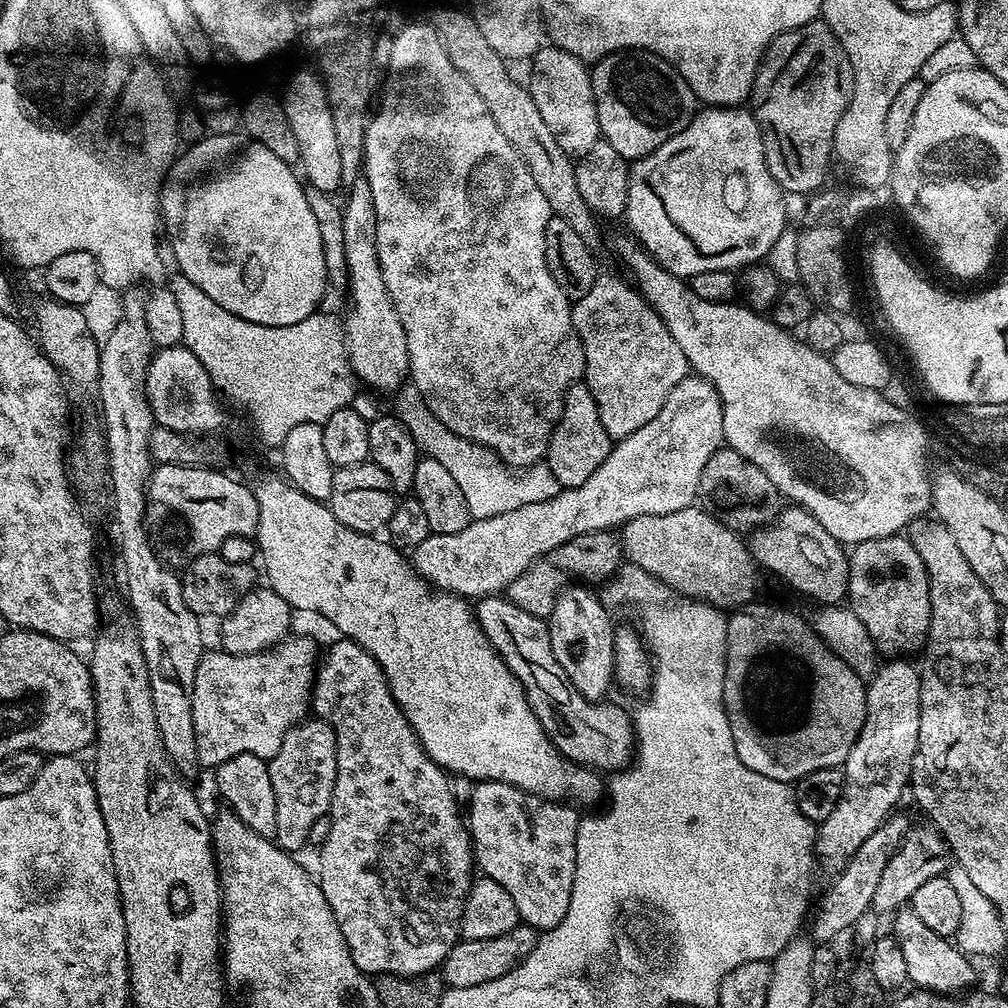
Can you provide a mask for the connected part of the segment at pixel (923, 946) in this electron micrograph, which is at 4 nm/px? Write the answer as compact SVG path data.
M905 906L899 909L891 920L891 935L895 936L902 954L906 957L909 981L917 989L926 992L960 994L975 985L972 984L976 980L976 972L972 969L973 961L965 956L949 937L934 934L934 930L927 928L912 912L911 907Z

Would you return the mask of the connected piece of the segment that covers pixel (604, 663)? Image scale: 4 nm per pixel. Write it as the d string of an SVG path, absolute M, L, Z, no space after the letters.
M588 586L565 588L554 602L554 610L546 623L550 630L550 646L554 646L554 658L558 658L558 666L566 670L566 678L570 678L574 687L588 700L600 702L607 697L604 695L608 687L614 684L616 628L608 617L609 609L603 599L592 592L595 591Z

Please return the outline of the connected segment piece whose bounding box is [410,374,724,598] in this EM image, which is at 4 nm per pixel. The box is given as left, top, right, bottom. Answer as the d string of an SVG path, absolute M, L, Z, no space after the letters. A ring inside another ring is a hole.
M690 374L682 382L678 382L678 386L674 386L674 390L670 390L670 398L666 398L662 410L658 410L658 414L654 418L650 418L650 422L646 422L646 426L642 426L642 430L634 430L634 434L617 439L613 443L606 462L602 462L602 466L598 466L598 470L594 470L594 474L590 474L590 478L586 478L586 482L582 482L582 486L563 489L554 498L546 498L542 502L530 502L530 506L518 506L518 510L506 510L506 514L494 514L494 518L472 519L466 526L466 530L458 530L458 534L438 534L437 532L433 532L421 544L411 549L410 559L412 561L412 567L433 588L438 588L441 592L453 592L455 596L465 598L483 598L485 596L494 596L503 593L507 589L508 584L514 582L514 578L518 578L518 574L522 574L527 570L535 560L540 559L540 557L547 554L550 550L554 550L558 546L562 546L566 542L578 538L582 534L616 530L639 516L674 514L674 510L693 507L698 500L700 483L702 482L702 470L706 470L706 462L710 462L710 458L723 444L722 402L720 401L718 390L714 390L714 386L710 381L703 380L701 376Z

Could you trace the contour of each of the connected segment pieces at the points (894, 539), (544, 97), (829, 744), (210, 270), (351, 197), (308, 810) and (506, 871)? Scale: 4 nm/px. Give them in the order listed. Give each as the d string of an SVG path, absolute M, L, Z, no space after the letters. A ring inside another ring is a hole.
M907 535L874 538L851 549L848 557L847 603L870 632L880 654L908 654L928 639L932 617L926 566Z
M545 46L532 55L532 73L526 79L528 93L534 98L550 134L558 141L558 146L567 156L579 158L601 140L598 126L598 110L594 102L592 73L589 65L574 54L555 46Z
M748 606L728 616L724 709L742 766L786 785L814 770L840 768L866 722L866 684L824 644L807 619L780 608L756 607Z
M231 132L220 135L208 134L198 143L185 147L177 155L176 163L164 178L164 187L160 190L159 215L162 217L162 228L172 243L172 256L180 267L180 272L204 295L205 301L213 300L222 306L222 310L230 310L238 318L246 318L246 322L258 322L262 326L277 328L278 326L294 326L302 322L302 318L310 318L320 307L320 299L330 285L326 274L326 258L322 258L322 234L318 234L318 222L310 211L310 202L306 202L305 185L301 177L294 173L293 165L282 162L271 150L266 150L257 140L244 134Z
M358 178L348 191L348 201L343 201L342 235L346 245L346 270L348 271L348 317L343 317L344 341L348 351L348 361L357 381L377 393L395 393L409 379L408 351L406 350L406 330L402 330L402 318L394 310L390 290L382 279L382 266L378 266L378 242L376 241L376 219L374 218L374 198L370 198L370 182Z
M305 718L295 724L282 738L278 746L278 754L268 761L270 786L274 786L275 827L274 840L285 852L299 853L300 847L308 844L310 826L318 822L318 818L329 815L336 781L336 739L334 730L322 719Z
M481 780L473 783L471 788L468 808L466 804L466 823L472 838L475 867L498 882L498 886L505 888L510 898L514 898L514 906L518 906L523 923L537 930L558 926L558 922L566 918L570 894L574 890L576 835L580 829L581 813L576 813L577 809L571 803L544 799L506 782Z

